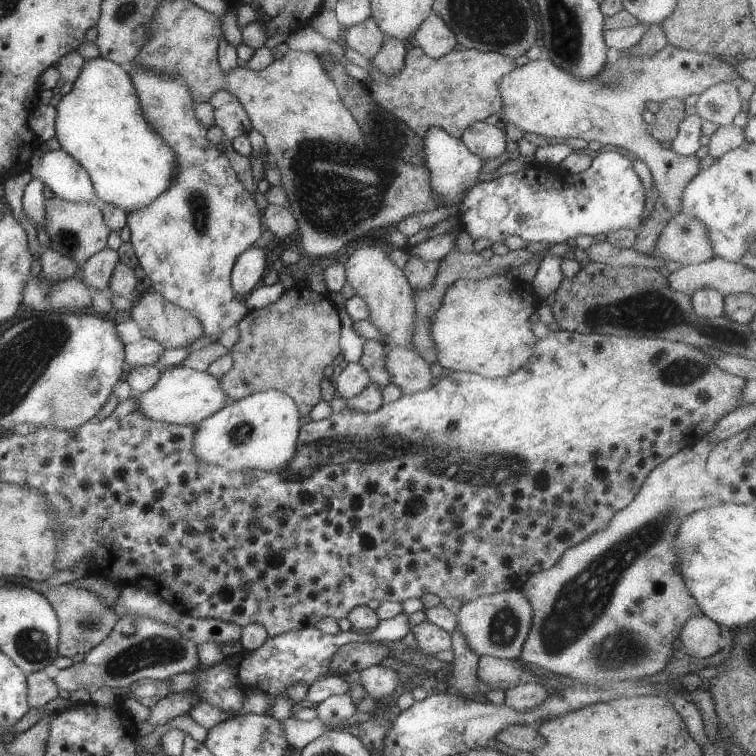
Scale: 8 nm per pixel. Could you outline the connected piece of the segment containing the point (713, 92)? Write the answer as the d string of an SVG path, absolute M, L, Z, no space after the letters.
M718 82L708 86L694 104L696 114L703 121L713 124L729 125L740 111L741 98L737 94L737 83Z

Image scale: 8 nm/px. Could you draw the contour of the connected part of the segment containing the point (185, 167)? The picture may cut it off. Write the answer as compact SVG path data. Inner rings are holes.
M133 61L126 65L136 100L147 124L163 138L163 142L175 152L175 162L179 170L167 192L159 194L151 204L126 214L126 226L131 232L130 243L135 257L147 279L151 281L152 291L163 296L167 302L195 316L203 328L202 336L217 341L221 332L234 326L248 312L242 299L231 290L230 273L232 264L260 237L263 232L259 210L252 194L237 180L227 158L213 146L207 138L206 129L196 120L194 101L183 79L147 69Z

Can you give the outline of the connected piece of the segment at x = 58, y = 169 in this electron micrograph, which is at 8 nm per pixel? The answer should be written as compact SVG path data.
M34 148L26 171L49 187L55 197L70 202L95 200L87 172L63 150L41 152Z

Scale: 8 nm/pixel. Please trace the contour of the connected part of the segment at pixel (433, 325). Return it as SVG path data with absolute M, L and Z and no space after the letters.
M492 275L489 278L480 280L471 279L459 279L453 282L453 285L449 286L444 290L443 296L441 296L441 302L439 302L439 308L435 310L433 316L429 320L429 338L433 342L433 348L435 348L435 360L441 366L442 369L451 369L453 372L465 372L465 373L475 373L479 376L486 378L498 378L505 377L515 372L523 362L527 361L527 358L531 356L531 348L535 346L536 337L533 336L531 332L531 322L529 322L529 316L537 310L539 302L529 285L517 280L507 280L505 275Z

